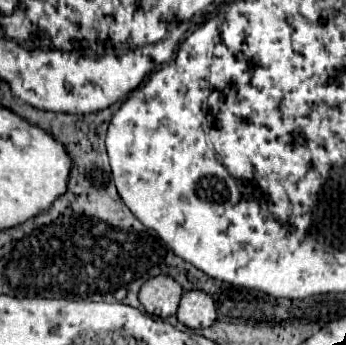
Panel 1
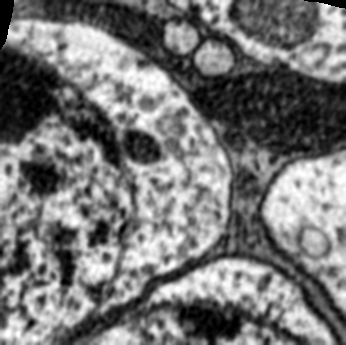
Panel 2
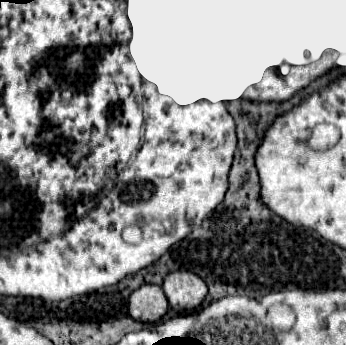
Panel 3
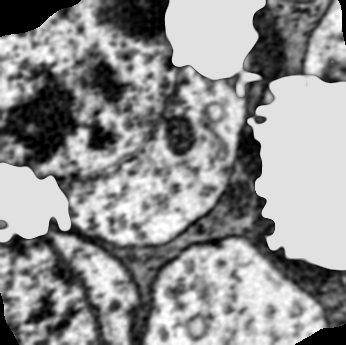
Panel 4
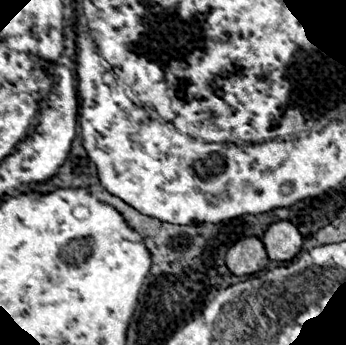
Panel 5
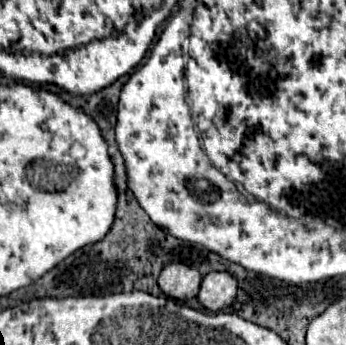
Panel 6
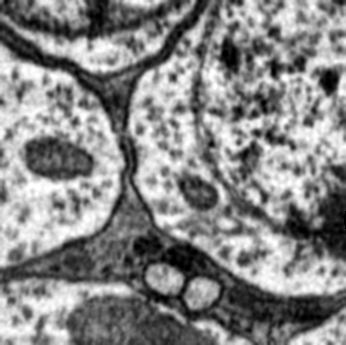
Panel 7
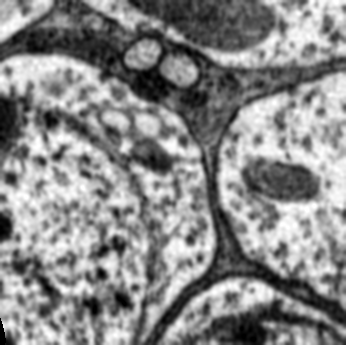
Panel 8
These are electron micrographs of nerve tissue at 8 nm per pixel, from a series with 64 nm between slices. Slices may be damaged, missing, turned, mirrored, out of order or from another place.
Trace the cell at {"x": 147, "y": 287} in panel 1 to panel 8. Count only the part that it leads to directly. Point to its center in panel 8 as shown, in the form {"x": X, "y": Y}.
{"x": 181, "y": 70}

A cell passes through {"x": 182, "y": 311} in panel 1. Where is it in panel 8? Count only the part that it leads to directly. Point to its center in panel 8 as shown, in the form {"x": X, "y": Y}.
{"x": 142, "y": 55}

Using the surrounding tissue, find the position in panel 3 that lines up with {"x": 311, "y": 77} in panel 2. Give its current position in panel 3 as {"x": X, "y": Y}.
{"x": 284, "y": 297}

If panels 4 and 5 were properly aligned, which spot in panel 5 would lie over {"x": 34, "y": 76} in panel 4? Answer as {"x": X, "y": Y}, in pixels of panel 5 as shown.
{"x": 206, "y": 6}

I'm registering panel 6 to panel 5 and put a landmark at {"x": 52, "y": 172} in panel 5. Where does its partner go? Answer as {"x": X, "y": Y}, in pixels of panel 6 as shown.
{"x": 79, "y": 97}

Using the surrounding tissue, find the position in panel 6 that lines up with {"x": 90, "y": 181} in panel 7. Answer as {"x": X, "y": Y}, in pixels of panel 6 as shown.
{"x": 92, "y": 192}

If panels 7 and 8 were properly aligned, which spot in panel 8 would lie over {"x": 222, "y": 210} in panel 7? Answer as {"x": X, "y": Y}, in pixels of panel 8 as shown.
{"x": 123, "y": 136}

